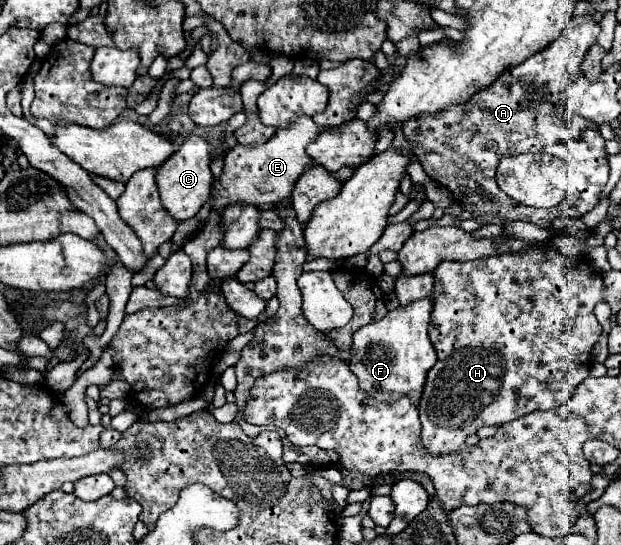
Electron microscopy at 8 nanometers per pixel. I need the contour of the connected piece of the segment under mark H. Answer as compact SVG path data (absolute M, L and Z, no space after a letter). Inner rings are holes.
M567 219L563 231L557 231L555 227L549 227L549 229L553 229L557 235L565 233L565 235L571 239L571 243L577 247L577 253L575 253L575 255L563 255L563 253L561 253L559 249L555 249L553 245L535 245L535 247L529 247L529 249L519 251L519 253L501 253L501 255L491 255L491 257L483 257L483 259L473 259L473 261L443 261L443 263L437 265L437 269L435 269L435 289L433 289L433 303L435 303L435 307L433 307L433 313L431 313L431 327L429 327L429 337L431 337L431 343L433 343L435 351L437 351L437 363L429 369L427 381L425 381L421 399L419 399L419 413L421 413L421 427L423 427L421 441L423 441L423 445L425 445L425 449L427 449L429 453L433 453L433 455L443 455L443 453L459 451L461 447L465 447L465 437L471 435L471 433L475 433L475 431L477 431L479 427L483 427L483 425L495 425L495 427L499 427L499 425L503 425L503 423L507 423L507 421L513 421L513 419L517 419L517 417L523 417L525 413L533 413L533 411L539 411L539 409L543 409L543 411L545 411L545 409L553 409L553 407L565 403L569 397L573 397L577 385L579 385L583 379L589 377L591 349L595 347L595 343L599 341L599 337L601 337L601 333L603 333L603 329L601 329L601 325L599 325L599 321L597 321L597 317L595 317L595 313L593 313L595 305L605 301L605 283L603 283L603 275L599 277L599 273L593 271L593 267L591 267L591 265L587 263L587 259L585 259L585 253L583 253L583 251L585 251L585 243L587 243L587 239L589 239L589 227L587 227L581 219Z

